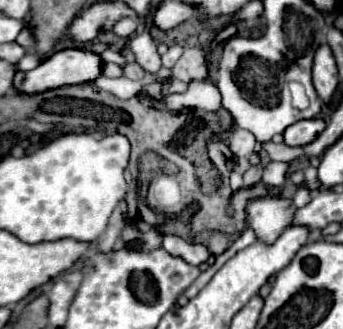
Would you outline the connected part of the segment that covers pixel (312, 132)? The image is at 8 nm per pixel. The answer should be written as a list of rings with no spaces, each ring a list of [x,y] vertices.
[[[308,119],[308,121],[298,121],[290,125],[284,131],[284,143],[290,147],[304,147],[312,143],[326,127],[324,119]]]

